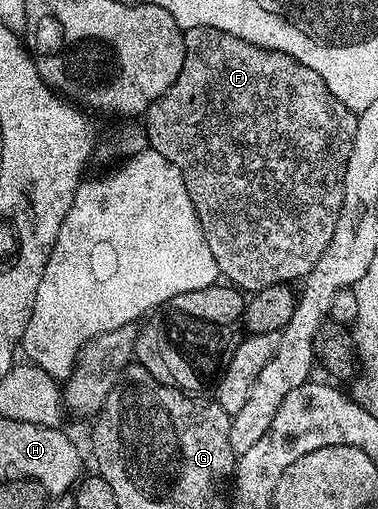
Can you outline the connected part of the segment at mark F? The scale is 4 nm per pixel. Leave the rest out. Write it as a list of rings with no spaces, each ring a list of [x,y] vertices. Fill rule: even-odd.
[[[199,26],[184,31],[182,72],[178,72],[178,80],[174,80],[174,84],[170,84],[164,95],[143,115],[142,126],[146,131],[147,145],[166,156],[166,160],[170,160],[170,164],[174,164],[182,172],[182,180],[186,180],[186,192],[190,192],[190,200],[196,209],[202,232],[206,236],[206,244],[210,244],[210,252],[214,252],[214,260],[221,275],[237,290],[255,292],[262,288],[270,288],[270,284],[292,284],[295,283],[295,278],[307,278],[318,256],[326,252],[326,244],[330,244],[330,236],[334,236],[334,224],[338,224],[338,212],[342,208],[342,188],[346,164],[354,148],[356,120],[357,115],[350,108],[346,108],[342,100],[332,95],[330,88],[326,88],[322,76],[318,76],[314,68],[306,68],[306,64],[277,50],[264,50],[261,46],[250,44],[238,36]]]

